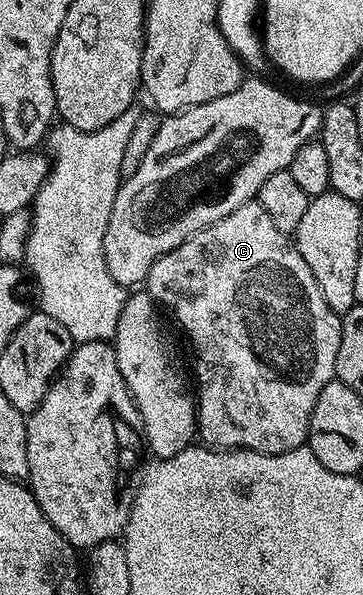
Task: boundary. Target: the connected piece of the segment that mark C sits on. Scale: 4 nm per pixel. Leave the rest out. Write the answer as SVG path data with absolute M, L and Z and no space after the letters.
M257 199L236 207L232 215L224 215L224 219L216 219L216 223L196 231L196 235L184 239L184 243L168 251L168 255L160 255L160 259L152 263L152 271L148 271L144 289L163 310L169 313L170 309L169 316L171 318L174 316L178 320L179 327L186 332L186 337L190 340L191 347L194 348L192 377L196 382L197 436L201 444L212 449L251 449L257 453L283 453L303 448L307 444L316 399L320 391L324 391L327 383L335 380L336 377L334 368L336 367L336 355L340 351L342 318L332 311L332 307L328 307L328 303L324 303L324 295L320 295L320 287L316 287L316 279L312 271L308 271L308 263L304 263L300 251L294 246L288 234L280 231L276 223L272 223L268 211L264 211L264 207Z

